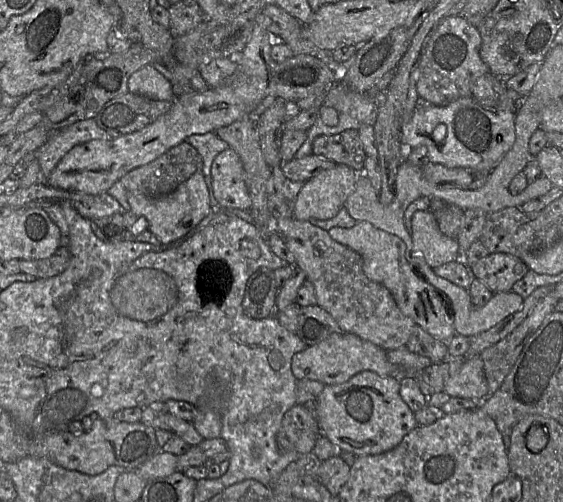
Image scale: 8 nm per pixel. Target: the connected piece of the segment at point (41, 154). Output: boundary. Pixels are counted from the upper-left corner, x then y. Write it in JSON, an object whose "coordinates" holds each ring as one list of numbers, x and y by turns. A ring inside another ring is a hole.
{"coordinates":[[95,119,77,121,57,131,50,131,47,141,35,151,35,158,46,182,59,161,75,146,92,140,110,140,112,137,101,129]]}

